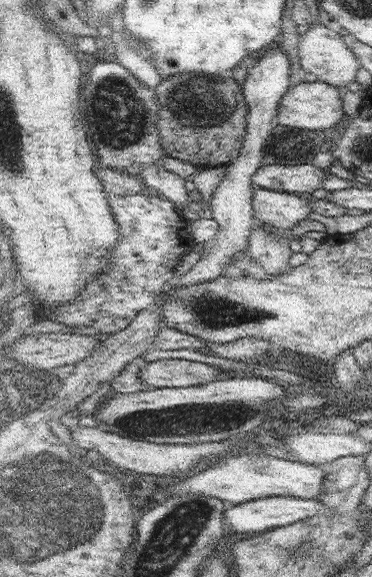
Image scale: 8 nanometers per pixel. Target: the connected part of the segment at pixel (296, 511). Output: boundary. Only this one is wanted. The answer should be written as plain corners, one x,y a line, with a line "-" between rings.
267,497
241,505
230,504
226,521
239,532
263,533
275,527
284,527
301,520
310,520
317,514
330,513
317,499
298,497

